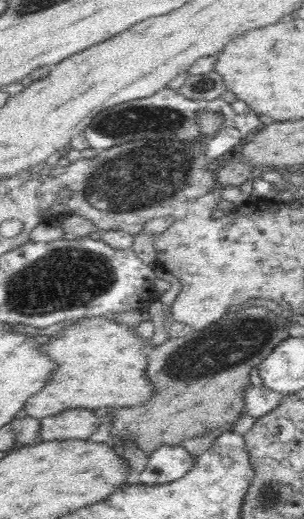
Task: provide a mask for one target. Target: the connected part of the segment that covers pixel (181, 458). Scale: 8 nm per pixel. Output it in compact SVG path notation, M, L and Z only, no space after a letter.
M182 444L158 446L149 453L147 468L140 473L139 482L165 484L177 480L191 470L195 462Z

